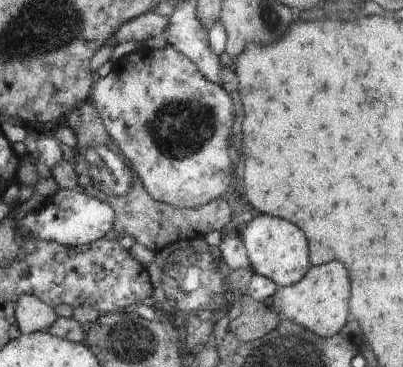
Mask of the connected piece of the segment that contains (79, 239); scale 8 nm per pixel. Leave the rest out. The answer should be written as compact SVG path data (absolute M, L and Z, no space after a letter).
M59 189L49 198L46 206L36 209L19 221L19 233L25 238L42 238L46 242L57 242L64 246L90 245L104 239L113 228L114 210L82 190Z

